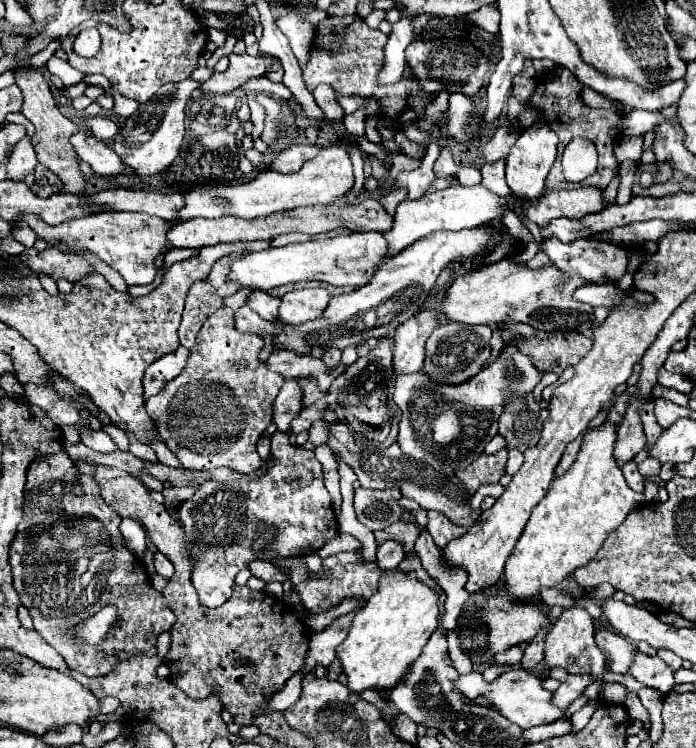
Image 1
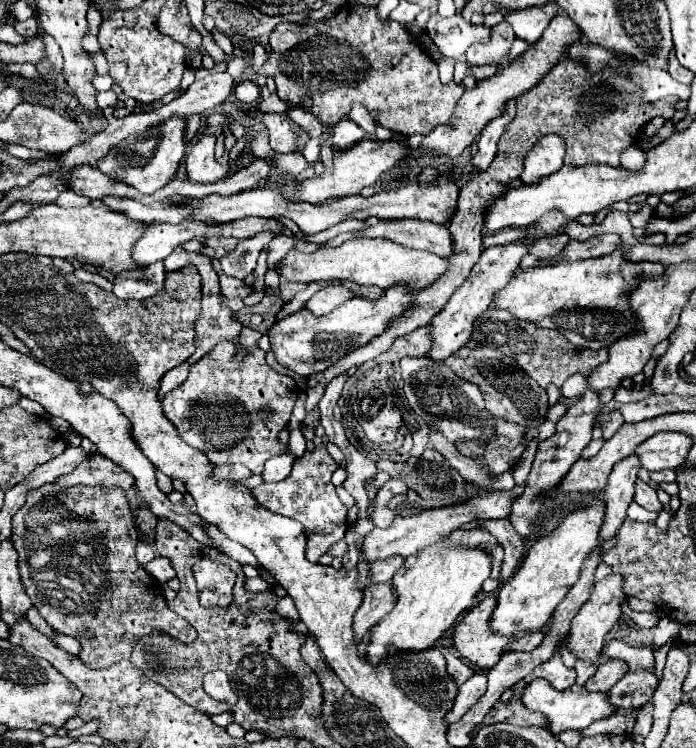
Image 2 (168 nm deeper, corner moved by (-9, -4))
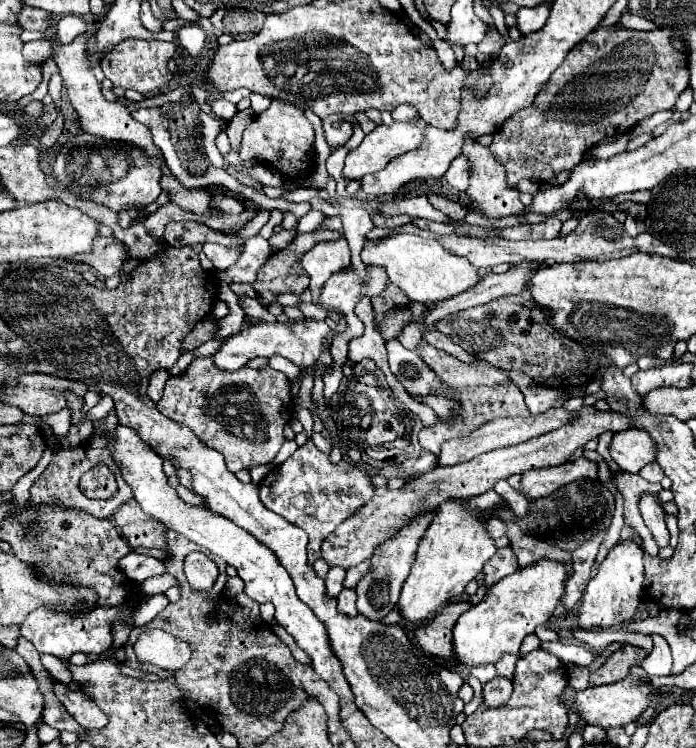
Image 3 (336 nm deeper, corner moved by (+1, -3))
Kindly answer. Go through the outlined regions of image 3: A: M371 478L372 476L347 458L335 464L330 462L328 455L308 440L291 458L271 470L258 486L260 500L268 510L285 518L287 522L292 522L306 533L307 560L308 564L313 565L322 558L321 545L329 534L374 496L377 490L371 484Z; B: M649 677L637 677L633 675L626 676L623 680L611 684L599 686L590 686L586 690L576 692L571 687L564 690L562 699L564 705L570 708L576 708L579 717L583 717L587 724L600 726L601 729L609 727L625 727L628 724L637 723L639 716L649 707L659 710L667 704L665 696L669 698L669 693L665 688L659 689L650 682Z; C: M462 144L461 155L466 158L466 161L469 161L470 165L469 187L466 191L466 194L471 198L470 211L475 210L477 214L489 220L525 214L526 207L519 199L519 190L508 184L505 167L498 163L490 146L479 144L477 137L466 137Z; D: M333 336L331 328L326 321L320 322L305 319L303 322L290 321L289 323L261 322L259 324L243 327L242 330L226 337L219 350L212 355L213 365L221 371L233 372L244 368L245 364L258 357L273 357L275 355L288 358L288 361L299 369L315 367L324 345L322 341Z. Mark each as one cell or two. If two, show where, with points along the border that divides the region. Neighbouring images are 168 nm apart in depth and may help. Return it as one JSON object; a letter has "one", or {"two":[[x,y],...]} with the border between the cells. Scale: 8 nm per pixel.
{"A":"one","B":"one","C":"one","D":"one"}

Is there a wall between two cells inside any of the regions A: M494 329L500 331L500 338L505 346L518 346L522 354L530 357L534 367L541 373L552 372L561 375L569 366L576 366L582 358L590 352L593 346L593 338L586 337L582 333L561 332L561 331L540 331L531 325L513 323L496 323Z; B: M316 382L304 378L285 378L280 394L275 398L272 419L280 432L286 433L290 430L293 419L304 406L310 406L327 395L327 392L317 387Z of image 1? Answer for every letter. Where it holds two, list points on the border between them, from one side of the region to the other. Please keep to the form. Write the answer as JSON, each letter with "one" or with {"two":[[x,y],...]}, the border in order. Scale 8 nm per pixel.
{"A":"one","B":{"two":[[300,379],[298,383],[302,388],[303,406]]}}

